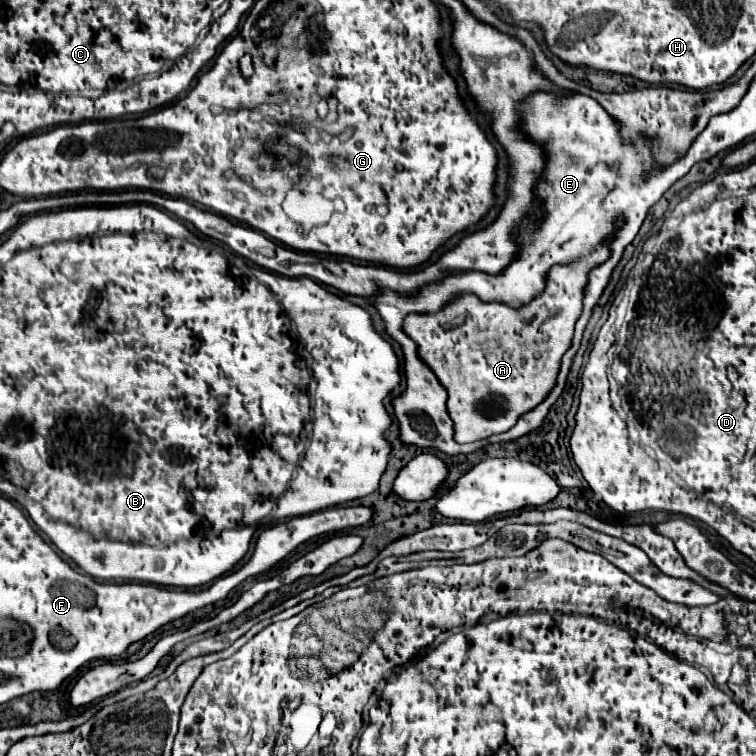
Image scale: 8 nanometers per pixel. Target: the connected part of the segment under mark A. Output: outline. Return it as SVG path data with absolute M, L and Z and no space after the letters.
M597 247L597 251L577 263L571 265L555 265L549 271L545 291L533 299L529 305L521 309L511 309L501 303L481 303L473 295L465 295L435 315L407 315L405 331L413 337L419 345L421 359L433 369L441 385L449 391L449 415L455 423L455 441L457 443L471 443L495 433L503 433L529 409L545 399L549 387L553 387L561 355L569 349L573 327L577 315L581 315L581 299L583 287L587 283L587 271L597 267L609 257L609 249Z

